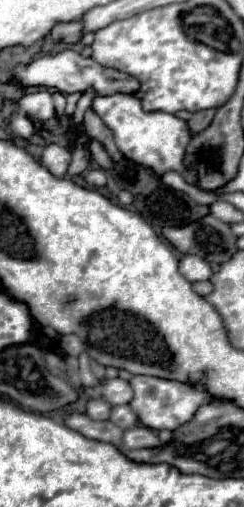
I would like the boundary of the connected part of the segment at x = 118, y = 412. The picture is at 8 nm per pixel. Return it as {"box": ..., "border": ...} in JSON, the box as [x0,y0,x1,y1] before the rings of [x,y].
{"box":[109,406,139,430],"border":[[[115,406],[109,420],[111,420],[113,424],[117,424],[121,430],[131,430],[131,428],[135,428],[137,422],[139,422],[137,414],[135,414],[129,406]]]}

